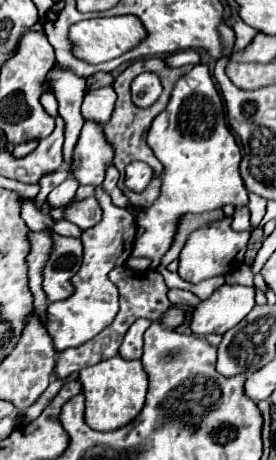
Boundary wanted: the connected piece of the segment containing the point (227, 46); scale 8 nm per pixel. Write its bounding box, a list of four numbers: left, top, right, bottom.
[220,24,234,56]

